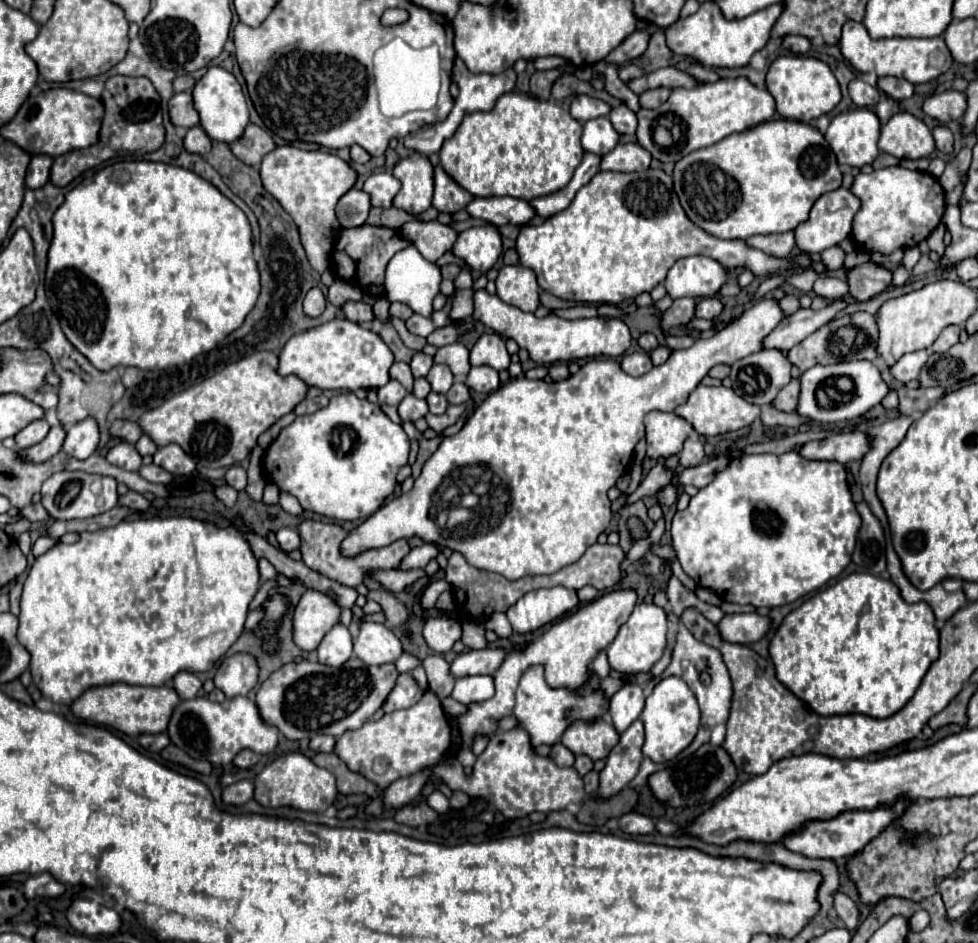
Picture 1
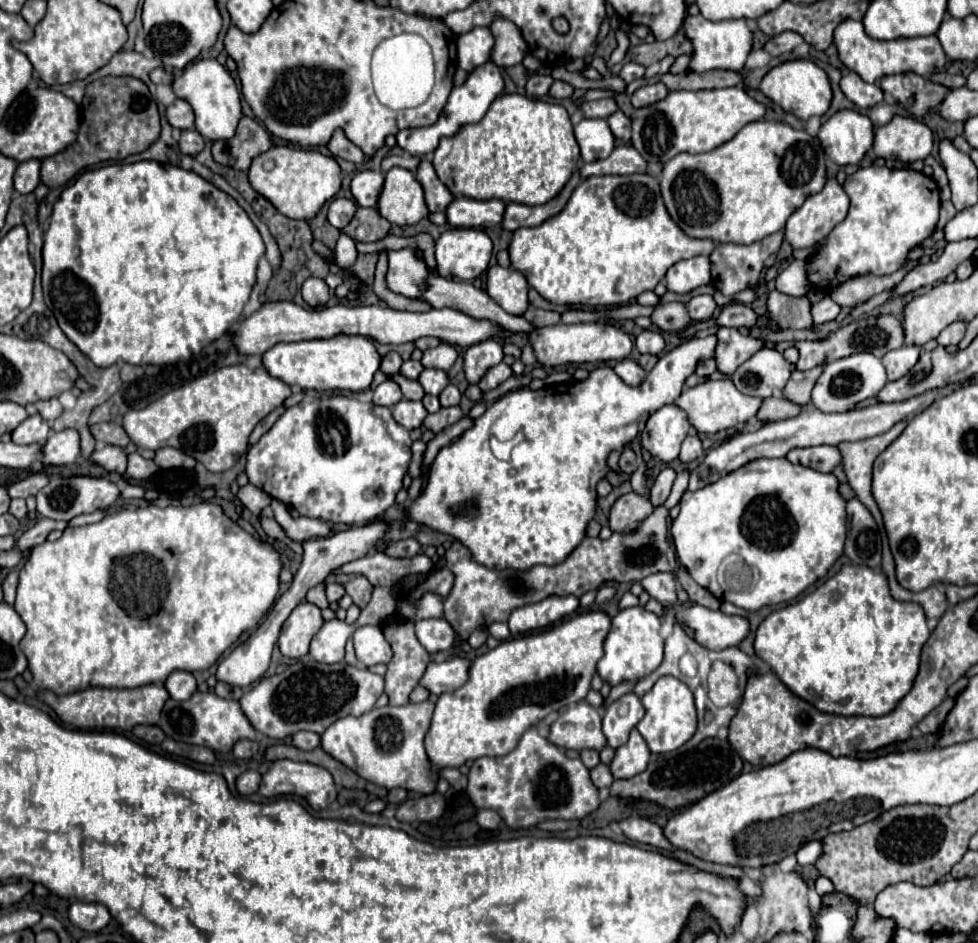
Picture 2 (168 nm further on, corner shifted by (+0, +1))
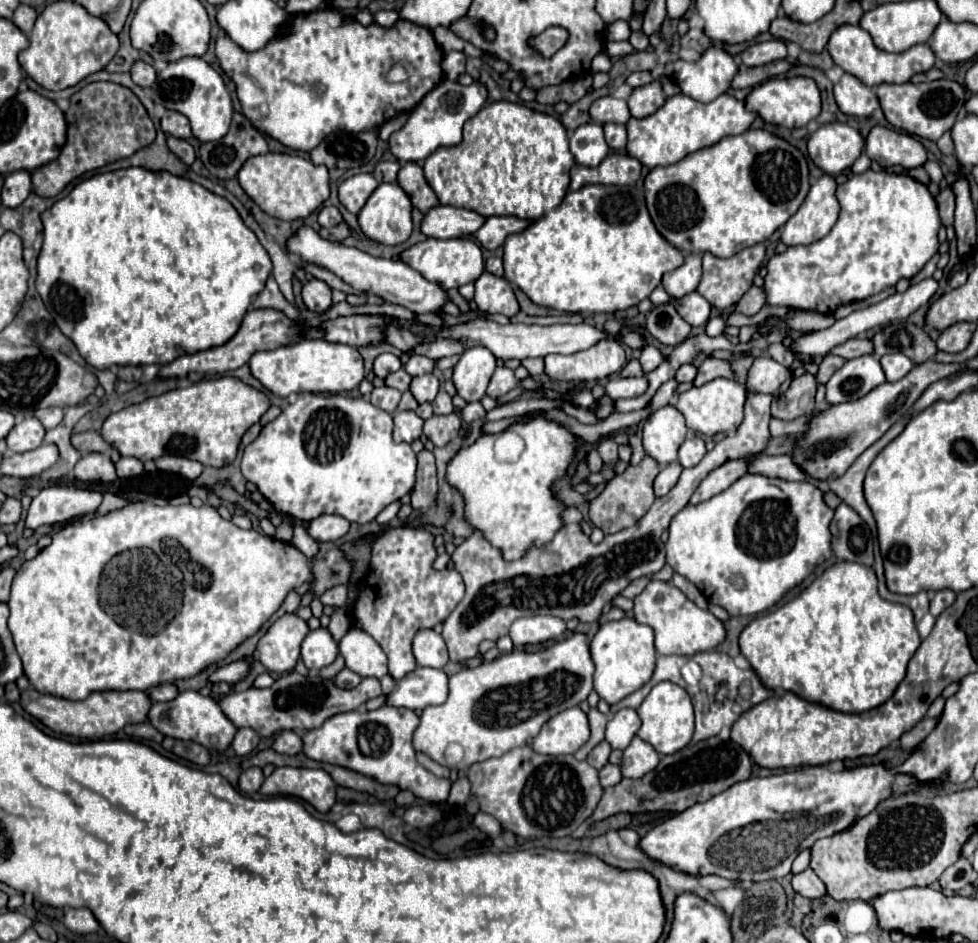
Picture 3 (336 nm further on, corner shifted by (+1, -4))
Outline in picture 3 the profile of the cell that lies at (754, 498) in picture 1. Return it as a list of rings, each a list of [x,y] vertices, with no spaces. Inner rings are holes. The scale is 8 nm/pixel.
[[[763,475],[739,477],[731,487],[719,495],[681,509],[669,525],[669,539],[665,543],[667,563],[679,575],[687,577],[697,589],[715,605],[721,605],[729,615],[757,615],[775,605],[785,591],[801,583],[817,563],[831,557],[829,523],[833,509],[823,501],[823,493],[809,481],[781,481]],[[743,575],[743,587],[735,587],[731,577]]]

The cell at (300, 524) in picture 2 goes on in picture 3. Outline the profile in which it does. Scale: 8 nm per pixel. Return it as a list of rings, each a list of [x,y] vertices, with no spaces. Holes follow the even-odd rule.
[[[321,515],[317,519],[313,519],[309,523],[309,535],[319,541],[319,543],[327,543],[327,541],[337,541],[341,539],[347,531],[349,531],[349,521],[345,521],[343,517],[337,515]]]

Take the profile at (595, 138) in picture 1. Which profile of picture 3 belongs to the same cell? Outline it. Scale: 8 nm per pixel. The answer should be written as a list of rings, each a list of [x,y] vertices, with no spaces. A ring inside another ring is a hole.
[[[595,123],[577,127],[569,139],[569,147],[579,165],[599,165],[609,153],[603,137],[603,127]]]

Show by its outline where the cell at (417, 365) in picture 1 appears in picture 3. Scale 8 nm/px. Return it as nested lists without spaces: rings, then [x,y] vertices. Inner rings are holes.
[[[399,369],[397,373],[389,373],[389,377],[385,377],[385,385],[395,387],[401,393],[409,389],[409,383],[411,383],[411,375],[407,375],[403,369]]]

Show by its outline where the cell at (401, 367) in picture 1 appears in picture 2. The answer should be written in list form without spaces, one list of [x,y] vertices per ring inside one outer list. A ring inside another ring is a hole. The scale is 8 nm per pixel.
[[[390,352],[390,354],[386,354],[386,356],[382,358],[380,370],[382,370],[386,376],[396,376],[396,374],[400,374],[402,362],[404,362],[404,360],[400,358],[400,354],[396,354],[396,352]]]

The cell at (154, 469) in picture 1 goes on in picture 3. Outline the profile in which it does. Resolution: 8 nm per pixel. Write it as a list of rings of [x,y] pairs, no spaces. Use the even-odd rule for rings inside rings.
[[[121,457],[117,463],[115,463],[115,469],[117,469],[117,477],[121,479],[127,479],[127,477],[137,477],[143,473],[143,463],[135,457]]]

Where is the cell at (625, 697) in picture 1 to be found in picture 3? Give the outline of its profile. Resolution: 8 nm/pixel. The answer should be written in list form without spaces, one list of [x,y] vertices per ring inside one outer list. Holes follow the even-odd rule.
[[[621,709],[607,723],[605,741],[613,749],[625,749],[629,745],[629,741],[635,737],[639,727],[641,727],[641,719],[639,719],[637,711],[635,709]]]

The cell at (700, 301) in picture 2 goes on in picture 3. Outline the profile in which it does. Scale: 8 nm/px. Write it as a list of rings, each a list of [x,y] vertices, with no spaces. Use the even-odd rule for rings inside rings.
[[[697,291],[687,293],[681,299],[675,299],[675,309],[677,313],[689,323],[689,325],[705,325],[709,321],[709,313],[711,313],[711,305],[709,301],[705,301],[705,297],[701,297]]]

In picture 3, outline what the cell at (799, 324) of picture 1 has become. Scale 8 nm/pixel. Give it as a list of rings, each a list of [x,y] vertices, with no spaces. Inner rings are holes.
[[[707,357],[699,367],[697,367],[697,377],[693,381],[693,385],[705,385],[717,377],[727,377],[733,379],[733,373],[729,369],[729,363],[725,359],[715,359],[715,357]]]

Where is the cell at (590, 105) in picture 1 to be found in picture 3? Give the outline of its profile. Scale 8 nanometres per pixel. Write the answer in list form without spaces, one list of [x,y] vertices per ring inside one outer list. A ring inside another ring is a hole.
[[[611,95],[597,99],[591,105],[589,113],[591,113],[591,119],[597,121],[597,123],[601,123],[601,125],[605,125],[605,123],[627,123],[631,119],[627,101],[615,99]]]

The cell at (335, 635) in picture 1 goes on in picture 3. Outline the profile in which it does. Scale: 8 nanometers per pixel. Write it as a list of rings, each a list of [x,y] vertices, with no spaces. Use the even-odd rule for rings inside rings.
[[[323,627],[309,631],[301,643],[301,659],[307,669],[323,669],[331,665],[337,655],[337,643],[333,641],[331,633]]]

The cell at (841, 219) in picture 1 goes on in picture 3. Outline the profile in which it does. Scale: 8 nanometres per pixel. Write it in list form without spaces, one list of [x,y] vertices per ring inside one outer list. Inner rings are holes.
[[[823,175],[815,185],[811,185],[797,213],[781,229],[781,241],[787,247],[809,245],[831,231],[839,215],[835,187],[837,183],[831,175]]]

